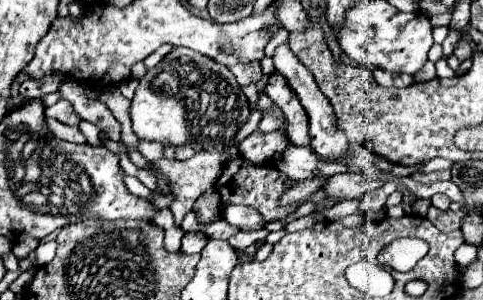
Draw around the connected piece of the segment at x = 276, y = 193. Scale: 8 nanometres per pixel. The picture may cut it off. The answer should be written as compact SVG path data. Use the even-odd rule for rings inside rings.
M235 156L235 158L225 162L225 168L223 168L219 180L215 182L215 192L219 194L219 208L218 214L213 220L221 220L221 211L223 208L231 206L231 204L247 204L247 206L255 208L263 216L263 222L285 220L289 214L293 214L301 206L301 204L279 204L279 198L293 184L295 184L293 180L289 180L283 172L273 168L269 162L255 164L255 162L251 162L251 160L243 158L243 156Z

